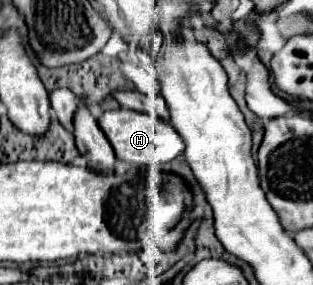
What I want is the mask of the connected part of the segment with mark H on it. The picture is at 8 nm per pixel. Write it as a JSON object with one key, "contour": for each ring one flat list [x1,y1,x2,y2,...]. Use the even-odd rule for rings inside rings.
{"contour":[[118,109,118,111,102,111,98,115,98,125,108,137,114,153,118,159,136,163,140,167,152,165,152,163,168,163,174,157,182,155,184,151,184,141,176,133,176,129,168,121,158,121,154,117,148,117,146,113,136,113,130,109]]}

